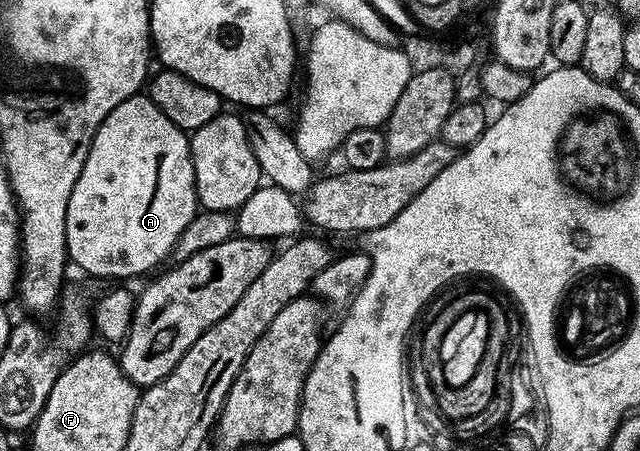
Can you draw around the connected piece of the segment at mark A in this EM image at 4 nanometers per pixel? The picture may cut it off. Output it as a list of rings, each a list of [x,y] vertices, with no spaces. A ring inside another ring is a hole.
[[[146,95],[131,96],[117,110],[101,122],[97,134],[91,143],[89,154],[85,158],[85,166],[81,166],[81,178],[77,178],[77,186],[73,186],[73,194],[69,194],[69,210],[67,211],[67,254],[72,265],[75,264],[83,272],[91,276],[112,276],[112,281],[123,282],[126,276],[143,276],[146,272],[154,273],[160,267],[166,256],[170,257],[175,250],[175,244],[181,238],[185,226],[197,215],[197,201],[195,198],[195,171],[191,161],[191,142],[188,133],[178,128]]]

